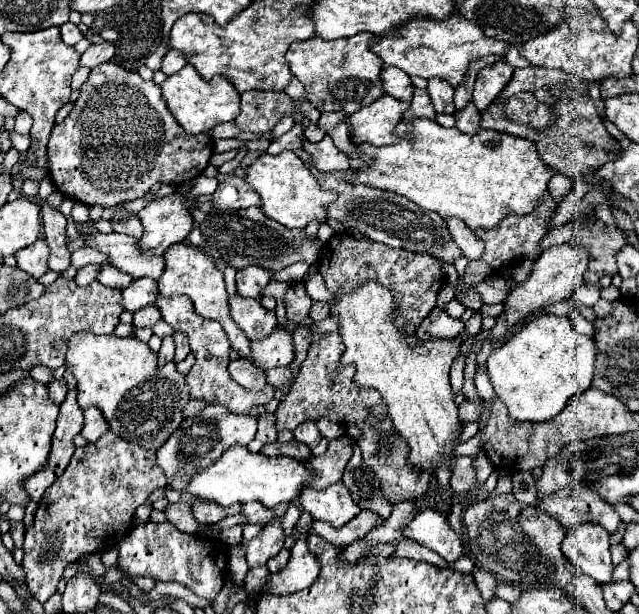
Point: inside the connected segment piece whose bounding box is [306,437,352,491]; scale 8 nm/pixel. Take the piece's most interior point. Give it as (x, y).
(329, 467)

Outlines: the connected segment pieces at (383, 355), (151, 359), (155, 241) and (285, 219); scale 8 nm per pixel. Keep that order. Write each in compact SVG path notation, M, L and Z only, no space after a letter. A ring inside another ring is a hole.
M376 281L362 285L356 293L336 295L330 315L340 321L340 335L346 345L340 363L356 365L354 383L358 387L372 387L382 395L388 405L388 417L410 445L408 461L436 473L442 453L454 453L460 437L458 407L448 379L450 365L460 353L460 339L418 341L416 347L408 347L404 343L406 335L392 323L392 313L396 313L396 303L390 291Z
M76 333L68 343L66 351L66 369L76 379L78 389L78 405L82 409L94 405L98 407L106 421L110 423L110 431L118 437L140 445L142 449L158 451L162 443L180 427L182 423L182 407L190 401L188 385L184 375L180 375L174 363L158 367L156 353L148 347L148 343L136 337L116 337L116 335L94 335L94 333Z
M178 193L150 201L138 213L138 219L144 227L138 245L144 251L154 251L154 255L162 255L172 243L184 241L192 229L192 215Z
M282 151L280 155L262 153L246 169L246 183L260 195L262 213L288 229L304 229L312 219L324 223L326 221L324 207L336 199L336 193L320 189L316 177L308 171L302 159L292 151Z

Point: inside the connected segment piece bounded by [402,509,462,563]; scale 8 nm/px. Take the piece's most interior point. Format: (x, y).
(429, 528)

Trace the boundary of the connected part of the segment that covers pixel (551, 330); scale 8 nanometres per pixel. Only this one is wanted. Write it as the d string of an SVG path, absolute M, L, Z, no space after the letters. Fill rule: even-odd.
M538 315L504 345L496 347L486 365L496 397L508 407L512 421L548 421L566 403L590 387L594 377L594 341L574 329L568 317Z

